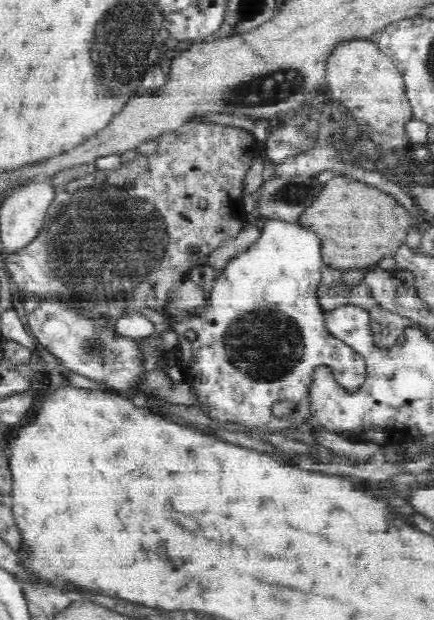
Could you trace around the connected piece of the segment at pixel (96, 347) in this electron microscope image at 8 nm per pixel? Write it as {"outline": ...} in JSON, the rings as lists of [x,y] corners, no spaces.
{"outline":[[[45,298],[40,305],[25,315],[28,329],[37,337],[39,343],[58,359],[63,365],[73,372],[86,376],[97,382],[103,382],[115,389],[126,389],[128,396],[136,391],[131,391],[130,385],[134,385],[141,379],[143,372],[143,356],[136,346],[136,341],[120,336],[114,336],[109,329],[100,328],[94,322],[88,322],[88,318],[66,309],[56,299]]]}

